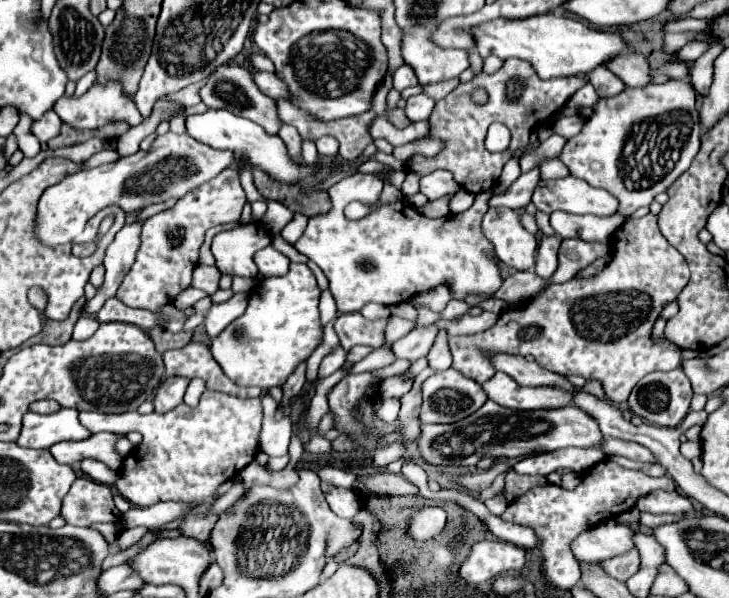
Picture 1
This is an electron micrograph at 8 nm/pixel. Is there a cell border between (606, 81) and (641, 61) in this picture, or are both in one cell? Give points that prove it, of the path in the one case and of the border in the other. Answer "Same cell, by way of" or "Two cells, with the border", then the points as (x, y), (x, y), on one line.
Two cells, with the border (606, 65), (606, 67), (611, 72), (613, 72), (615, 76), (618, 76), (625, 83), (626, 87)

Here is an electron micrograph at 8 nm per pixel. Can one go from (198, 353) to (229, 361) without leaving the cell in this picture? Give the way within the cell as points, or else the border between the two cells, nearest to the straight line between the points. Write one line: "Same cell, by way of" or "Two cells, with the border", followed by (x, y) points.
Two cells, with the border (210, 346), (213, 358), (215, 358), (216, 363), (220, 366), (220, 371), (223, 371), (224, 375), (229, 380), (232, 380), (232, 383), (242, 386)

